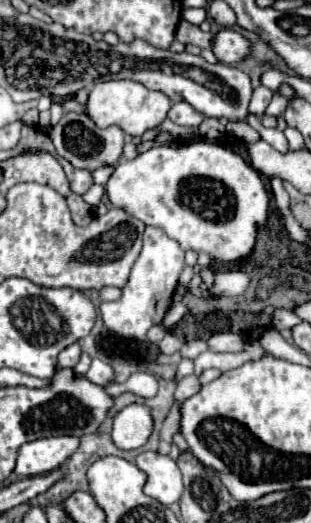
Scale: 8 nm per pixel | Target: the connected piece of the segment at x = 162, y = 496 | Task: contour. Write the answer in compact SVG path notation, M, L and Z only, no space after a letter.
M142 451L136 457L136 467L148 475L144 493L162 505L172 505L182 493L182 475L174 459L156 451Z

